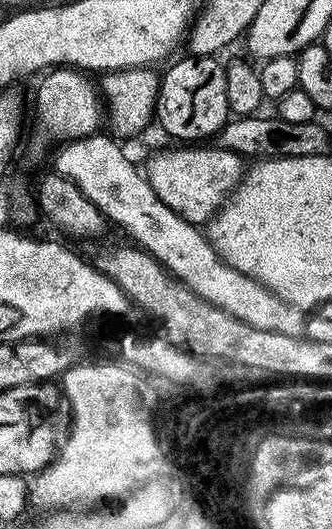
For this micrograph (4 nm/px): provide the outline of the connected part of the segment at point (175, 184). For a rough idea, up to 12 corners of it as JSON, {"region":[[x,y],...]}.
{"region":[[206,143],[144,164],[159,199],[199,227],[241,185],[244,161]]}

